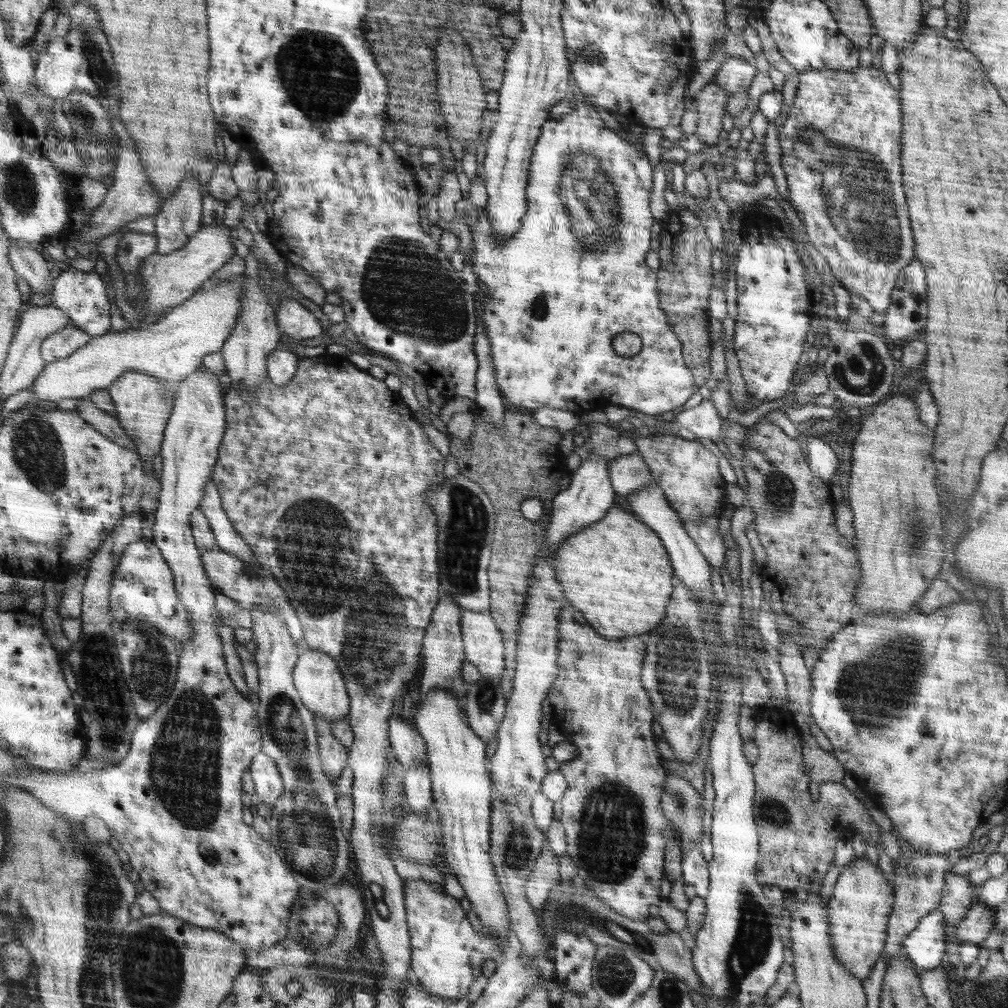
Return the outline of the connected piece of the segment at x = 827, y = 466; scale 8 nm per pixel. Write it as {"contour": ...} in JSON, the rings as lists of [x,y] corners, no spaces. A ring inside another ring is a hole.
{"contour":[[[804,435],[803,439],[806,441],[812,474],[827,484],[838,468],[837,454],[820,436]]]}

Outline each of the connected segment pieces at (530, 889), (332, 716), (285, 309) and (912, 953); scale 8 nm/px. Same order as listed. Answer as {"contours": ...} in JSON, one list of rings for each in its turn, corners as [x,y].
{"contours":[[[[544,844],[540,853],[538,864],[531,873],[526,884],[527,898],[533,907],[542,908],[549,898],[549,892],[562,879],[559,874],[559,856]]],[[[314,649],[300,655],[298,664],[295,665],[294,683],[303,705],[315,716],[327,718],[328,721],[334,723],[350,713],[351,699],[347,691],[346,680],[343,678],[338,663],[331,655]]],[[[294,299],[280,300],[275,320],[282,333],[298,340],[322,335],[322,326],[318,318]]],[[[938,908],[923,916],[918,926],[906,935],[902,949],[919,973],[943,964],[947,952],[945,935],[946,920]]]]}

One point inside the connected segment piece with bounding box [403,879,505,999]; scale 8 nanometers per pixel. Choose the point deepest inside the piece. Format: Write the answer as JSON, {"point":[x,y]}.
{"point":[446,954]}

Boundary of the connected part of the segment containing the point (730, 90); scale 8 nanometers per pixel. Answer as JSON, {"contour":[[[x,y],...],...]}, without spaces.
{"contour":[[[737,57],[726,59],[714,75],[714,83],[724,89],[730,97],[743,92],[748,93],[757,73],[754,61],[744,61]]]}

